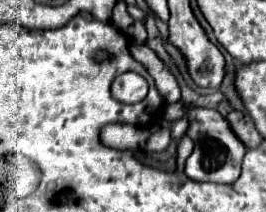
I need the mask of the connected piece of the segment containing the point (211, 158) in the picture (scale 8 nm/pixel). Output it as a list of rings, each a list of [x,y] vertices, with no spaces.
[[[187,107],[185,117],[189,121],[187,137],[195,141],[195,149],[185,163],[185,175],[193,181],[207,181],[207,183],[233,183],[241,175],[241,159],[247,153],[243,143],[233,135],[227,121],[215,111],[205,107]]]

